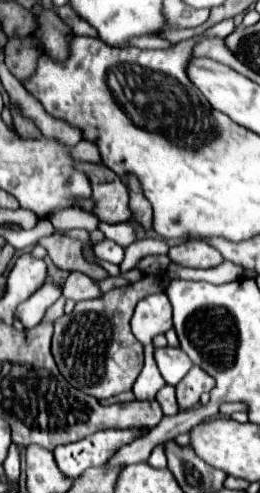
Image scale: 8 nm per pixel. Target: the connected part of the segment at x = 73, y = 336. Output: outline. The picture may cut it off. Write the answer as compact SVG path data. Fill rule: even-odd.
M144 276L140 282L136 284L128 284L124 288L114 288L106 294L102 294L100 298L94 298L94 300L82 300L74 306L72 314L64 314L62 318L58 318L54 322L54 336L52 336L52 354L54 354L54 360L58 364L58 370L60 374L78 390L82 390L84 394L90 394L94 398L110 398L110 396L116 396L120 392L128 392L132 390L140 370L142 370L142 364L144 364L144 356L142 356L142 344L134 338L134 334L130 332L130 318L134 314L134 308L138 304L138 300L146 298L148 294L154 294L154 292L160 292L164 290L168 284L168 278L166 282L162 284L162 280L158 278L150 278L150 276Z

